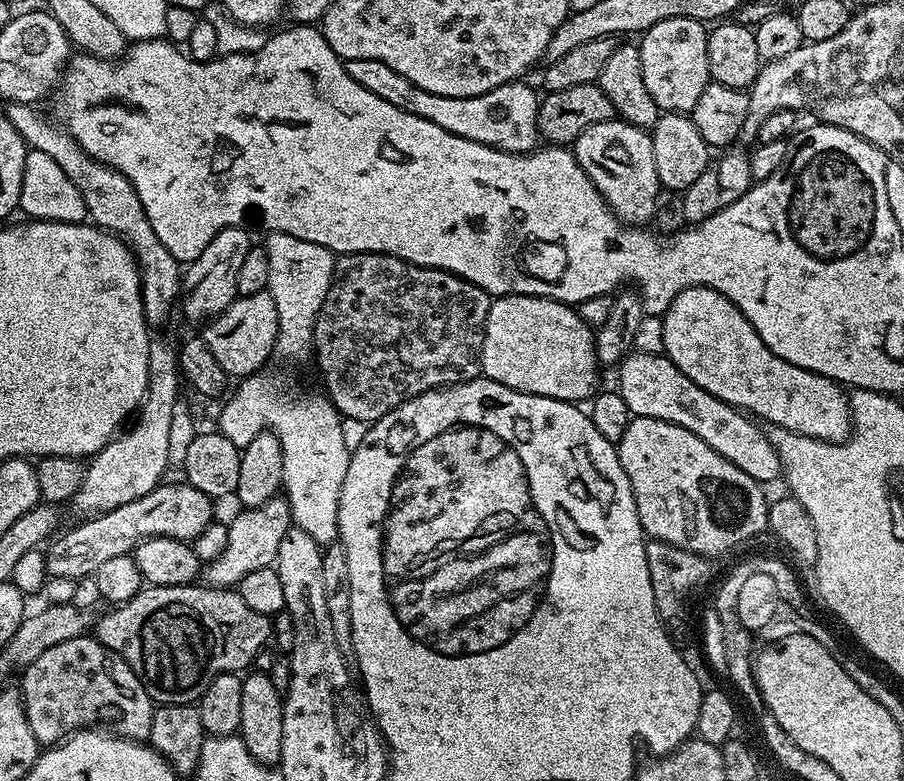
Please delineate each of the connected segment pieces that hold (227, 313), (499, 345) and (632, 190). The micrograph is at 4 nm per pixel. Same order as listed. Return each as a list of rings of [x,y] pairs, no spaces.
[[[266,290],[249,296],[237,295],[234,303],[203,325],[202,335],[210,354],[214,354],[218,366],[229,377],[243,378],[259,373],[263,369],[260,367],[274,356],[276,340],[280,337],[274,298]]]
[[[501,296],[493,299],[490,306],[490,314],[486,318],[486,326],[484,327],[484,345],[482,346],[482,354],[480,355],[480,367],[483,375],[494,382],[502,382],[502,386],[510,386],[519,392],[526,394],[534,394],[535,396],[545,396],[546,398],[554,398],[555,400],[566,400],[569,402],[584,402],[597,391],[596,387],[596,368],[598,369],[598,361],[596,359],[596,338],[593,329],[581,318],[579,311],[573,305],[563,304],[557,300],[548,300],[544,296]]]
[[[619,118],[591,124],[586,130],[582,130],[580,137],[575,140],[574,155],[590,182],[594,182],[594,186],[603,194],[604,201],[611,206],[613,214],[633,226],[644,226],[652,220],[654,202],[662,189],[658,170],[654,166],[652,138],[645,129]]]

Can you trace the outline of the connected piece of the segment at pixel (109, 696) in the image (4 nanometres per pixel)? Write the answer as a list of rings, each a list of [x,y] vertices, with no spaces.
[[[85,634],[70,638],[70,642],[50,646],[50,650],[38,654],[38,658],[23,669],[22,676],[24,678],[18,682],[18,687],[24,696],[26,718],[30,721],[30,730],[34,730],[34,738],[38,738],[42,746],[58,744],[65,736],[89,726],[111,730],[125,740],[147,741],[154,701],[127,662],[96,640],[95,635]]]

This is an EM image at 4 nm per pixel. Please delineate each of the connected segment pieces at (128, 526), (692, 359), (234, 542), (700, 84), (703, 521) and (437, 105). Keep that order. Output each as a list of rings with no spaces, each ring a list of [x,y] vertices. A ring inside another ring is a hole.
[[[161,482],[157,488],[150,490],[150,494],[142,494],[142,498],[126,502],[126,506],[118,506],[100,516],[81,519],[78,522],[81,524],[74,525],[69,532],[61,531],[51,541],[52,549],[47,549],[46,552],[47,575],[74,581],[81,576],[91,576],[96,573],[98,566],[103,566],[109,558],[127,556],[143,540],[155,536],[189,542],[195,540],[198,534],[202,534],[202,530],[206,530],[208,524],[213,523],[213,497],[202,494],[202,490],[186,482],[168,483]]]
[[[706,286],[683,288],[674,298],[674,302],[670,302],[670,306],[662,313],[660,344],[663,355],[672,360],[674,366],[678,366],[678,370],[682,370],[686,378],[690,378],[690,382],[702,386],[706,394],[714,394],[714,398],[726,402],[732,408],[751,414],[757,421],[765,420],[768,426],[785,428],[810,438],[828,440],[831,444],[841,444],[852,432],[852,410],[847,395],[784,396],[784,360],[764,345],[758,330],[750,326],[742,310],[738,310],[738,306],[730,302],[730,298],[718,294],[718,290]]]
[[[283,495],[273,496],[260,508],[240,510],[240,513],[228,524],[226,550],[218,558],[207,561],[207,583],[213,588],[231,589],[239,585],[240,580],[246,578],[246,574],[251,574],[253,570],[273,567],[278,554],[278,545],[282,543],[282,538],[286,538],[291,527],[293,522],[290,506]]]
[[[666,18],[666,22],[650,26],[650,30],[639,37],[642,82],[646,82],[646,90],[650,90],[650,98],[654,98],[661,113],[691,113],[702,90],[706,90],[710,82],[708,33],[705,21],[694,18]]]
[[[632,416],[620,438],[616,453],[622,462],[622,470],[626,470],[626,478],[630,478],[645,537],[690,550],[699,556],[715,558],[719,552],[728,552],[739,544],[747,545],[751,536],[757,535],[762,523],[768,519],[770,500],[764,497],[765,489],[762,485],[750,478],[746,470],[738,470],[734,462],[726,462],[718,450],[710,450],[710,446],[706,446],[698,434],[690,434],[690,430],[674,426],[674,422]]]
[[[350,59],[345,61],[344,69],[354,82],[378,95],[378,98],[385,99],[408,114],[434,122],[436,126],[459,137],[470,138],[471,141],[482,142],[508,153],[525,154],[535,151],[538,146],[537,110],[540,108],[540,96],[524,80],[504,83],[485,94],[472,95],[470,98],[451,98],[415,86],[414,82],[398,71],[391,70],[380,59]]]

